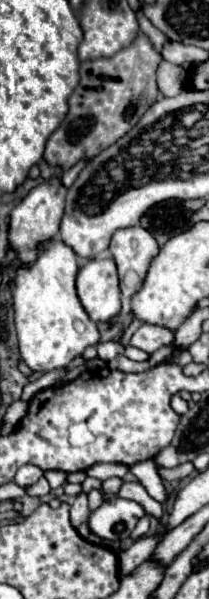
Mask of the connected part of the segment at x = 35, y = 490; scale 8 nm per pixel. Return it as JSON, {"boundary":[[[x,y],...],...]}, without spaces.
{"boundary":[[[42,477],[37,483],[25,489],[30,496],[45,496],[50,490],[50,485],[45,477]]]}

